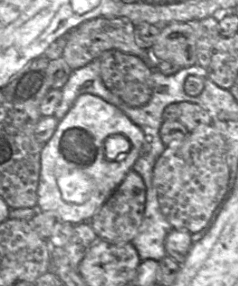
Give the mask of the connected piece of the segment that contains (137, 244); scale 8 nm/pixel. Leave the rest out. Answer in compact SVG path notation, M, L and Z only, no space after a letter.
M153 182L152 186L148 186L148 190L144 219L132 243L142 261L148 259L160 261L167 256L165 239L173 227L160 210Z

